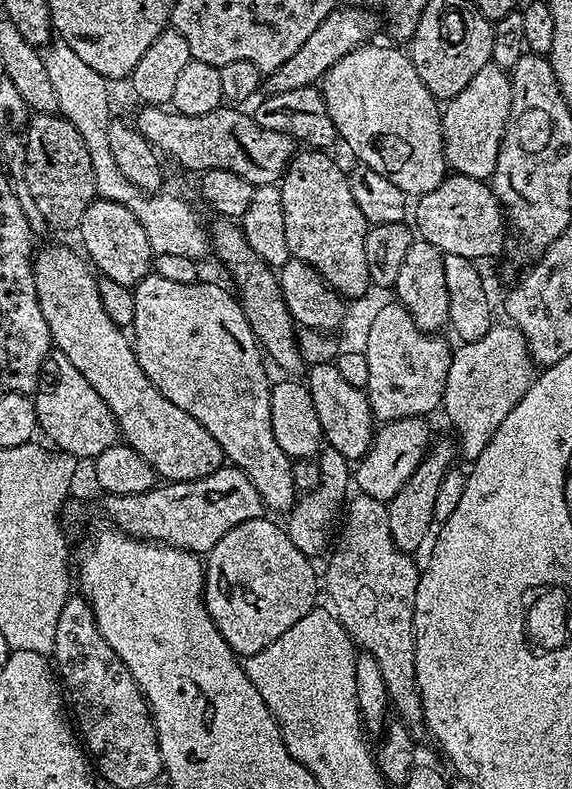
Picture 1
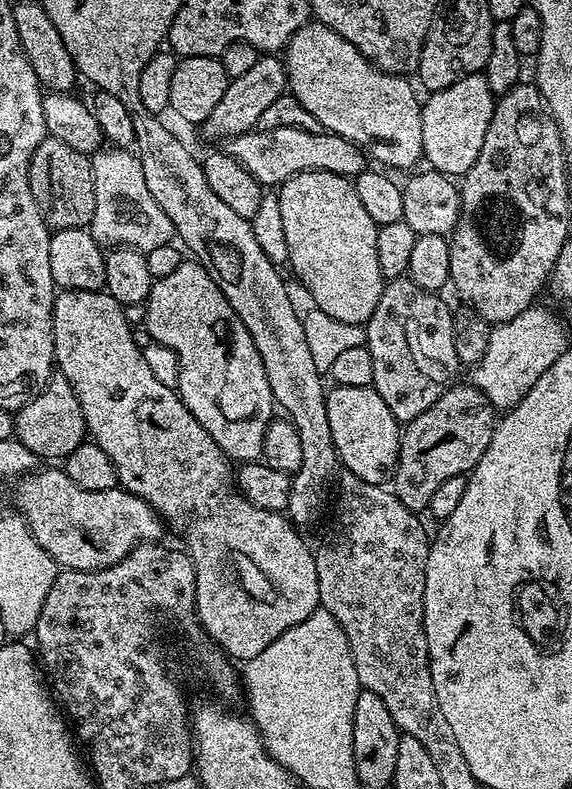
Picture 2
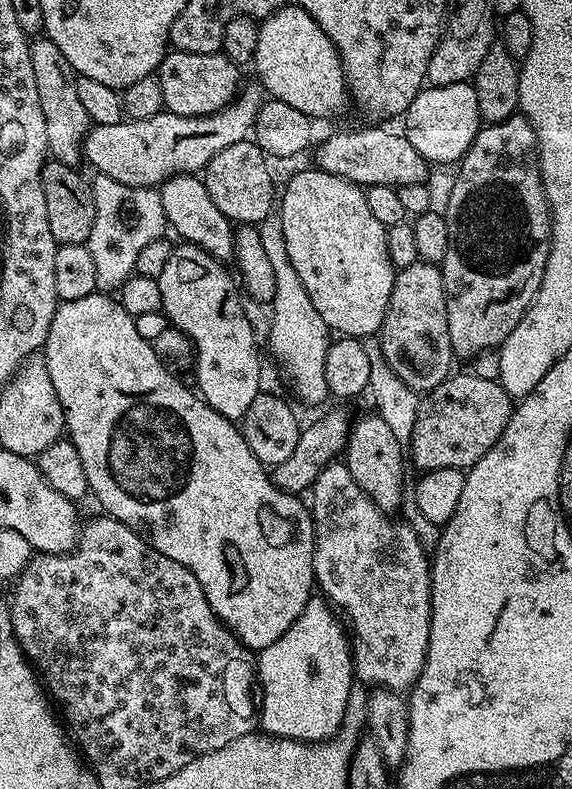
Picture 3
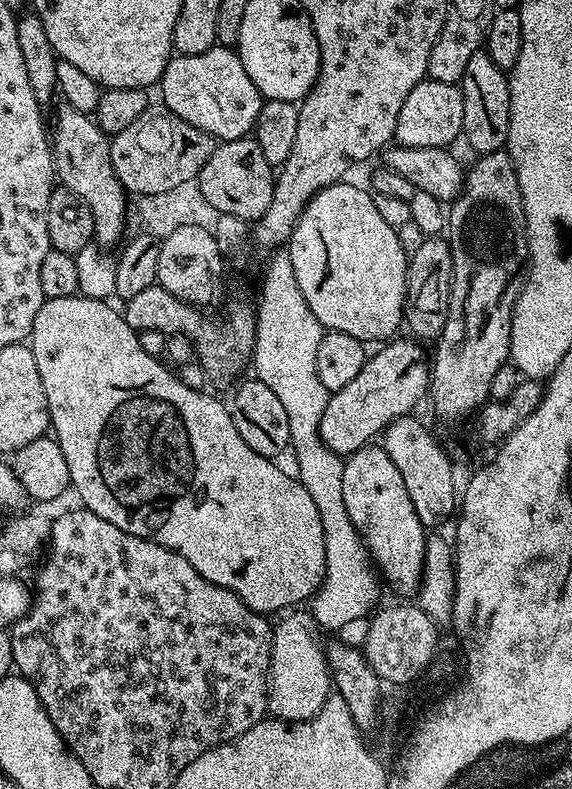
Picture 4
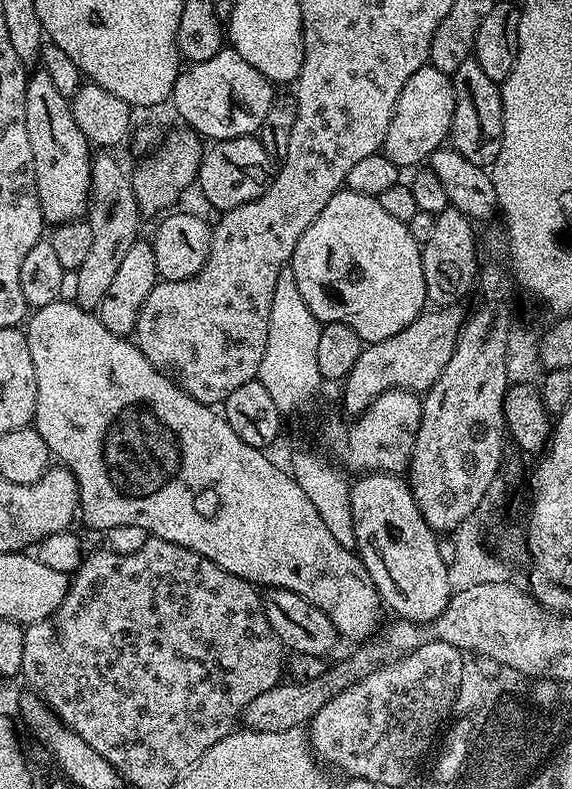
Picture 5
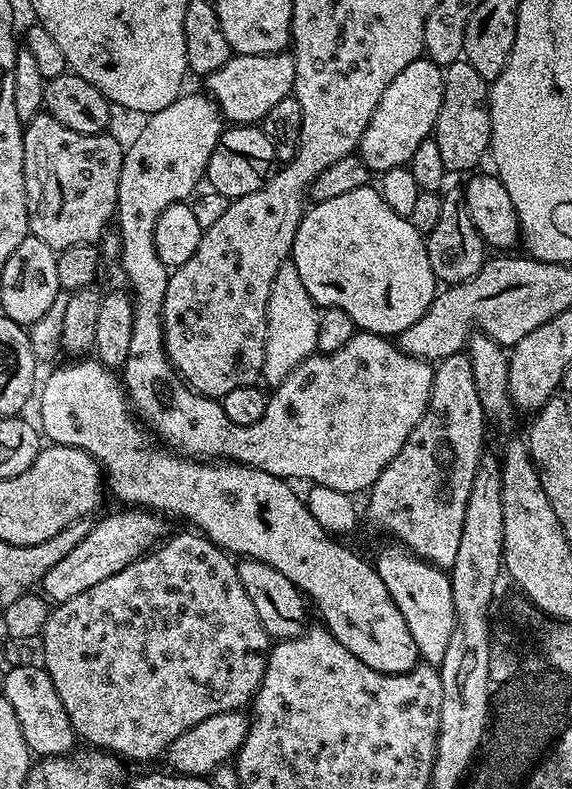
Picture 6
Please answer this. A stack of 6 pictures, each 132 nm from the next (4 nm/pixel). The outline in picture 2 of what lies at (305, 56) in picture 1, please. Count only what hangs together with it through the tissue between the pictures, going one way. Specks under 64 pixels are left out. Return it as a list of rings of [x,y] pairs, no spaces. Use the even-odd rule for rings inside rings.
[[[261,54],[258,62],[254,62],[254,67],[248,73],[229,80],[226,94],[222,94],[222,99],[219,100],[218,106],[214,106],[210,118],[204,120],[202,131],[210,139],[222,139],[221,141],[253,131],[259,125],[262,113],[272,103],[278,102],[278,98],[285,95],[287,88],[288,69],[285,68],[283,59],[276,54]]]

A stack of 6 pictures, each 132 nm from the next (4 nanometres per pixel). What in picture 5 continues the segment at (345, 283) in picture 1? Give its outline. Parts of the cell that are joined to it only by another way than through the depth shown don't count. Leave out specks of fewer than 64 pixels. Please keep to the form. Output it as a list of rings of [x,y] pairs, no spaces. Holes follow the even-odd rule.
[[[341,190],[326,202],[322,214],[318,214],[318,218],[306,226],[302,238],[298,238],[290,267],[294,270],[302,302],[310,306],[310,314],[314,314],[321,325],[342,322],[350,326],[365,344],[373,344],[394,338],[398,330],[406,330],[406,326],[425,311],[428,295],[421,251],[422,245],[414,242],[408,225],[382,210],[377,197]]]

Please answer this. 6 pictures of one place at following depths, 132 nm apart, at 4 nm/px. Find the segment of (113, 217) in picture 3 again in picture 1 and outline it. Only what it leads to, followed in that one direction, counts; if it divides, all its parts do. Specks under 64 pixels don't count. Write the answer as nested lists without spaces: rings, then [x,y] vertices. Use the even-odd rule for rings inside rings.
[[[63,42],[49,43],[42,55],[46,62],[46,74],[58,98],[59,115],[67,118],[74,130],[82,134],[82,142],[86,142],[86,150],[90,150],[97,197],[126,206],[126,210],[130,210],[130,214],[142,222],[142,230],[146,230],[146,238],[150,238],[150,246],[156,256],[182,254],[191,260],[203,261],[203,256],[210,252],[210,232],[206,224],[204,228],[199,214],[180,196],[160,196],[142,191],[128,181],[126,174],[122,174],[114,162],[114,154],[110,151],[110,122],[114,112],[108,105],[109,81],[87,62],[82,62],[82,58],[78,58],[78,54],[74,54],[74,50]]]

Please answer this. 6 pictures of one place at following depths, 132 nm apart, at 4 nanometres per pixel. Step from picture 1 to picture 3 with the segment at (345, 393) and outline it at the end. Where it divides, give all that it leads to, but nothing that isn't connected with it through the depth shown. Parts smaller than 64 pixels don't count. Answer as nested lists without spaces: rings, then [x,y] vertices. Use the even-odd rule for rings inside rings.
[[[377,414],[364,416],[360,421],[356,420],[351,425],[351,432],[348,436],[348,444],[342,453],[343,463],[348,465],[350,474],[354,478],[354,482],[358,482],[358,486],[380,509],[389,514],[395,513],[395,508],[404,500],[404,460],[406,464],[406,452],[403,447],[398,444],[394,438],[393,431],[386,426],[386,423]]]

